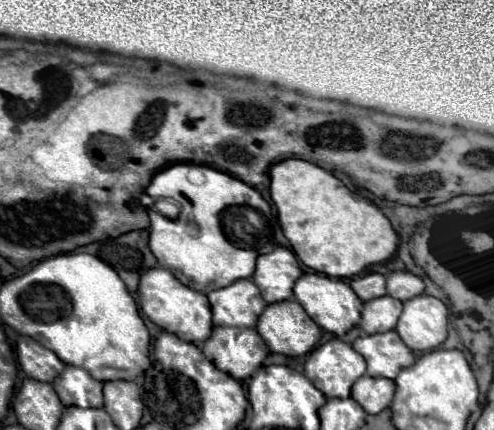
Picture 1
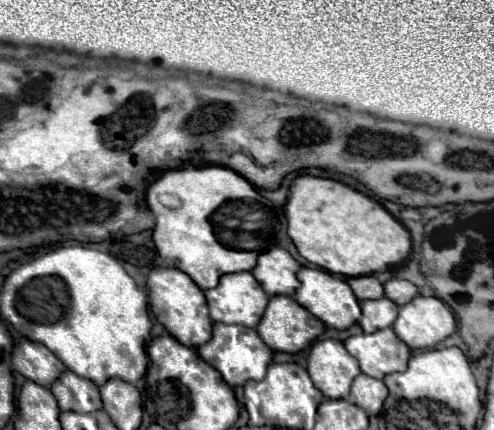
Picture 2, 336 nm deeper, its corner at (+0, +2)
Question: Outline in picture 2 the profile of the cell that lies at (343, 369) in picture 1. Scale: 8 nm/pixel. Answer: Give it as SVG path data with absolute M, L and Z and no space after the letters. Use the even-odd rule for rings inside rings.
M336 339L314 343L308 357L308 375L328 399L348 397L354 377L360 373L358 361Z

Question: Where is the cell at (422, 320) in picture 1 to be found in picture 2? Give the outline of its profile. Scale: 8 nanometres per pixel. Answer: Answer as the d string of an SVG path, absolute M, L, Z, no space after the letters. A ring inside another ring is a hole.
M418 295L400 307L392 327L410 349L428 349L456 331L456 319L438 297Z

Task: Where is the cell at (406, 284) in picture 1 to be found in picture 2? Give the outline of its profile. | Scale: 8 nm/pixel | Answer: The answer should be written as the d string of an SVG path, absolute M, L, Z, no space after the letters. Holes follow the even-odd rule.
M390 279L384 283L384 289L386 289L386 297L400 307L410 303L418 295L416 285L412 285L410 281L404 281L404 279Z

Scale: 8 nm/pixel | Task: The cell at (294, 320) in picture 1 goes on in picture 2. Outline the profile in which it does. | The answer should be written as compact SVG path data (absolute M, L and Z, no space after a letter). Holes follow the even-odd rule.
M286 295L270 297L266 313L264 313L260 325L256 327L258 335L262 337L262 341L266 341L266 345L272 351L284 351L284 353L298 353L298 351L302 351L314 339L318 339L324 333L324 329L326 329L326 325L318 317L314 317L312 313L302 309L302 305L298 305L294 299L290 299Z

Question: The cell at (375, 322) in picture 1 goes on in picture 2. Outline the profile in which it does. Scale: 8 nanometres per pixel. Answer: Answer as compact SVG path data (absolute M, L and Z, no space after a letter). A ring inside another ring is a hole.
M388 297L376 301L362 301L360 307L362 307L360 327L364 329L364 333L374 333L390 327L398 315L398 305L394 305Z

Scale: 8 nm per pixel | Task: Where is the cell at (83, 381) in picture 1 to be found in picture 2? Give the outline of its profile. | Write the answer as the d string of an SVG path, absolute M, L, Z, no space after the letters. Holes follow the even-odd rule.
M72 371L62 373L62 377L58 381L54 381L54 385L50 389L58 401L60 411L92 413L92 411L102 409L98 387L92 381L78 377Z

